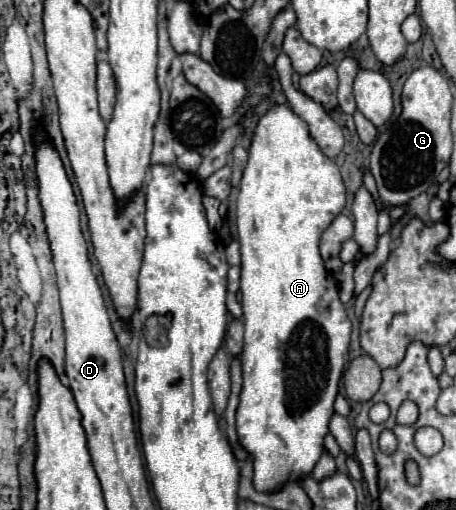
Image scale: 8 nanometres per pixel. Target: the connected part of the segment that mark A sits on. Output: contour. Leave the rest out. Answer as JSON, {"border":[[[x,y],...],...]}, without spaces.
{"border":[[[273,104],[257,122],[253,132],[253,142],[249,146],[249,160],[243,170],[243,178],[239,184],[239,196],[237,196],[237,236],[241,244],[241,304],[243,304],[243,324],[245,324],[245,346],[241,352],[241,366],[243,366],[243,390],[241,390],[241,402],[237,408],[237,434],[241,446],[251,454],[253,458],[253,480],[255,488],[259,492],[273,492],[283,484],[283,480],[289,480],[289,476],[301,478],[305,474],[311,474],[313,466],[317,464],[321,450],[323,450],[323,438],[327,434],[327,424],[333,414],[333,402],[339,390],[339,380],[347,362],[347,350],[349,350],[349,336],[351,336],[351,322],[347,318],[345,306],[339,300],[337,294],[337,282],[335,278],[325,270],[323,260],[319,256],[319,238],[323,230],[331,224],[331,220],[341,212],[345,206],[345,186],[339,174],[339,168],[335,162],[319,150],[315,140],[311,140],[307,124],[291,112],[285,104]]]}

